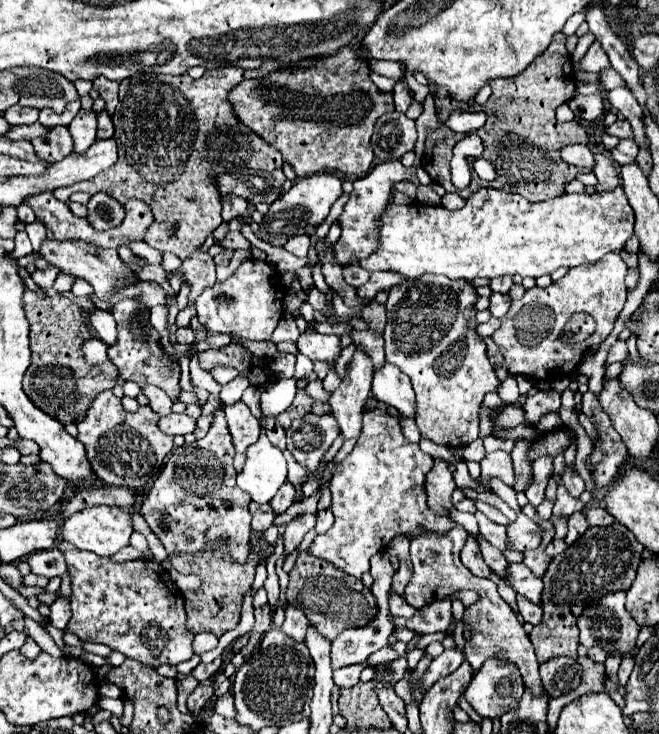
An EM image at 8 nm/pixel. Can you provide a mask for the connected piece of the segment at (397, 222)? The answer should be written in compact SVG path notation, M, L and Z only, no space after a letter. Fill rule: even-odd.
M622 186L612 192L594 194L564 194L544 202L528 202L526 198L494 188L482 188L466 200L462 210L450 212L444 206L428 204L388 204L386 212L380 216L380 236L378 248L366 260L358 264L368 272L388 270L404 276L404 280L422 278L424 274L442 274L450 280L474 280L478 276L530 276L538 278L552 274L556 268L574 268L582 264L598 262L602 256L614 250L622 250L624 242L634 234L634 212L626 200Z

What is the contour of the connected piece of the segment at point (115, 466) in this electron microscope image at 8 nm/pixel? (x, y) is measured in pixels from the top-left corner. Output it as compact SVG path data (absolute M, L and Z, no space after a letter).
M110 390L98 394L92 402L86 418L78 422L78 440L86 448L86 456L94 468L94 476L108 486L126 486L130 490L142 490L162 470L162 464L174 448L172 436L158 430L158 414L150 406L140 406L138 412L124 410L120 398Z

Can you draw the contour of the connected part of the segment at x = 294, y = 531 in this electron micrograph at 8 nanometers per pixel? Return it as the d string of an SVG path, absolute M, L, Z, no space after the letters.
M300 514L296 516L284 532L284 552L294 552L296 546L300 544L302 536L316 526L316 514Z

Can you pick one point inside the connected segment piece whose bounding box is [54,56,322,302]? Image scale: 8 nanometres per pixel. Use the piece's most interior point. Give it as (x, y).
(163, 123)

